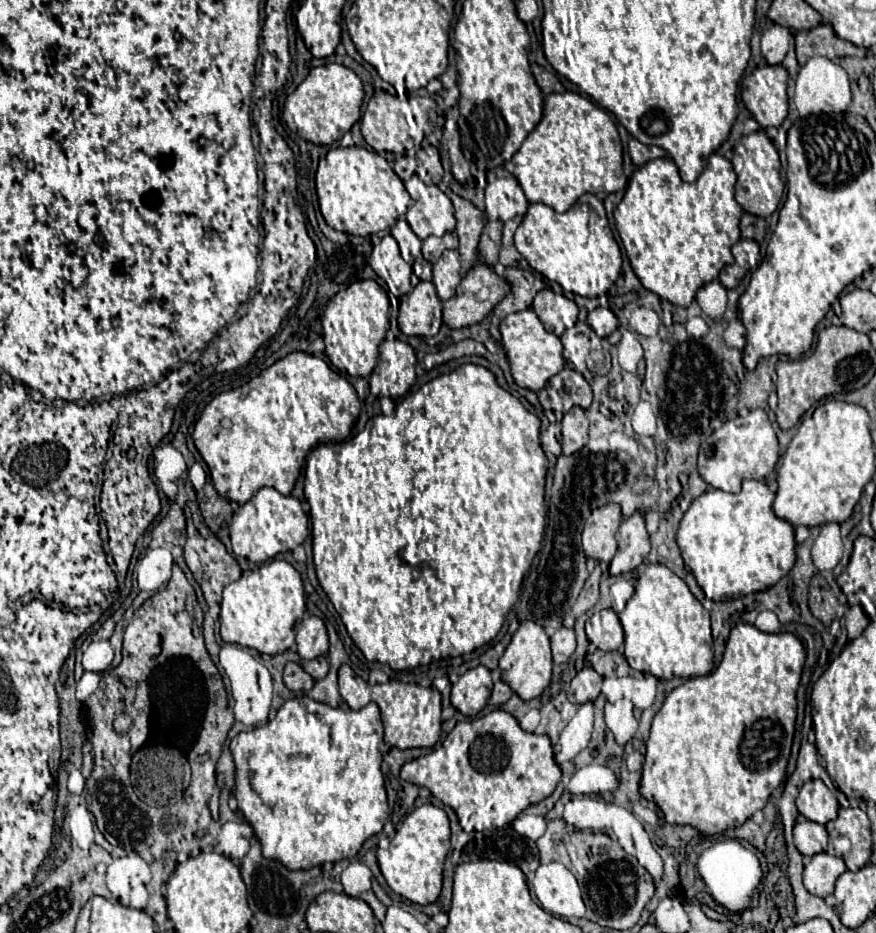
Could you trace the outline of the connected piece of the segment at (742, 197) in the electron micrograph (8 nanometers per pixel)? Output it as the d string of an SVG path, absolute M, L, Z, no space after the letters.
M757 130L753 134L743 136L735 150L733 150L733 158L731 158L733 170L737 176L735 184L735 200L739 202L739 206L755 216L767 218L771 216L783 196L783 180L781 180L781 162L779 162L779 154L773 146L773 142L767 138L767 134L763 130Z

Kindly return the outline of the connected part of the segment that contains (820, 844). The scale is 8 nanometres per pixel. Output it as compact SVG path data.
M799 820L793 828L793 834L795 846L803 856L813 856L827 850L827 830L817 822Z

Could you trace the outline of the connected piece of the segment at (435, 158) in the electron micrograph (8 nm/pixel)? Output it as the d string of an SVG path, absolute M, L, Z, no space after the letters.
M428 146L425 148L427 149L420 149L416 154L419 163L416 174L425 184L437 185L444 175L441 158L436 147Z

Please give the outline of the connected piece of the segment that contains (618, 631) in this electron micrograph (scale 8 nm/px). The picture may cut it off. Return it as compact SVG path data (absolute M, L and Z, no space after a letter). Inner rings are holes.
M613 610L593 614L587 624L587 636L599 650L619 650L623 646L623 628Z

